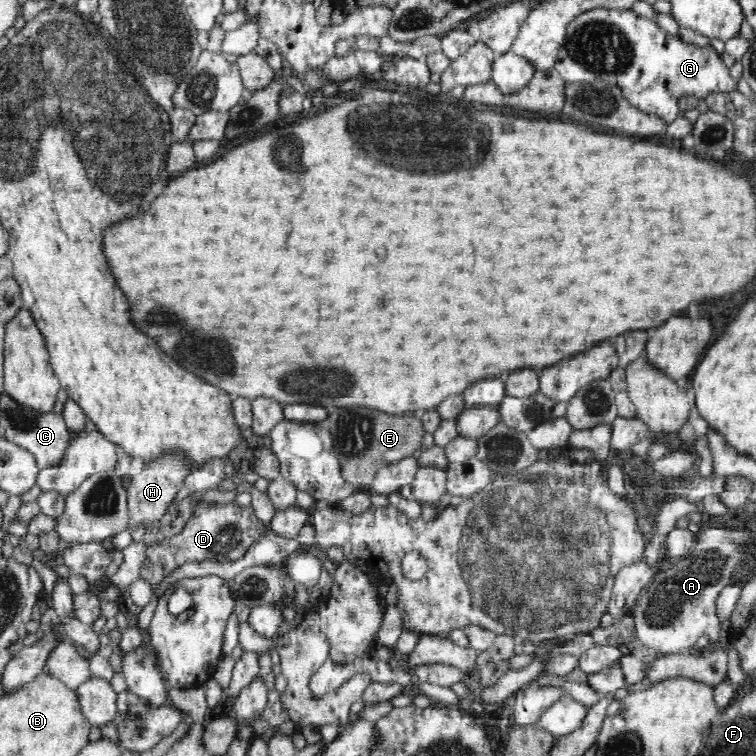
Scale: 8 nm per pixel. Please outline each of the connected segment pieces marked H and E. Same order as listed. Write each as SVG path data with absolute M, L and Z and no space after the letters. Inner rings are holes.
M166 448L166 452L160 452L154 457L152 461L145 462L140 474L130 477L131 483L127 488L130 528L144 524L144 528L149 529L162 516L169 517L172 514L174 498L195 466L184 448Z
M334 408L328 412L326 418L319 421L322 427L330 431L332 440L334 440L334 452L338 458L343 478L356 487L370 487L374 481L378 470L394 461L403 460L412 457L413 452L422 447L422 436L425 433L422 430L422 423L418 413L404 415L386 415L382 412L374 412L368 408Z

